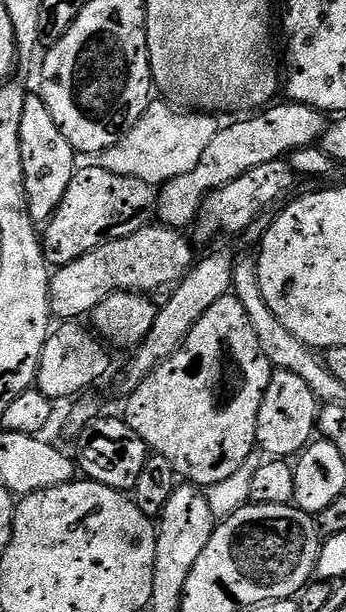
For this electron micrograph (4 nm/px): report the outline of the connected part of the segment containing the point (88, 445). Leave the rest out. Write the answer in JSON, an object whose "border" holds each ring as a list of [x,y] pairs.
{"border":[[[100,416],[94,418],[88,426],[78,431],[79,454],[77,453],[77,466],[83,470],[88,479],[100,482],[114,490],[124,492],[134,491],[137,484],[137,476],[141,476],[141,468],[145,468],[149,457],[149,448],[141,436],[122,417],[106,418]]]}

